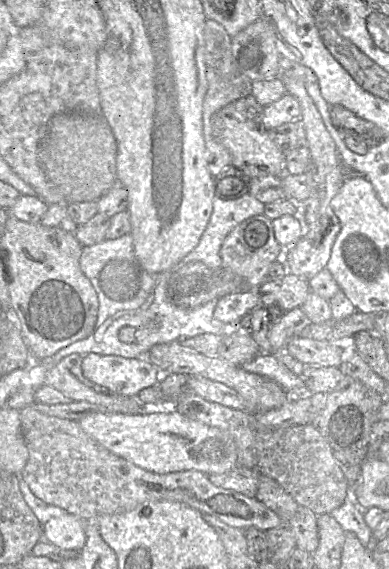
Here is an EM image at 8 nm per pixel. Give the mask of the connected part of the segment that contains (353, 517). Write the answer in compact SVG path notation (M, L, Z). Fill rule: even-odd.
M353 498L346 500L330 515L341 525L345 532L352 532L361 544L372 551L372 531L364 521L363 512Z

